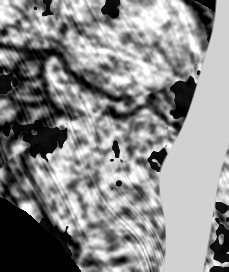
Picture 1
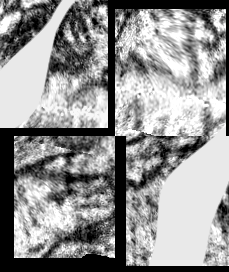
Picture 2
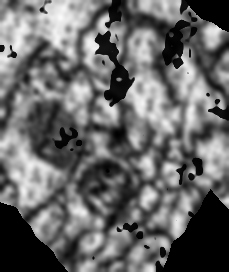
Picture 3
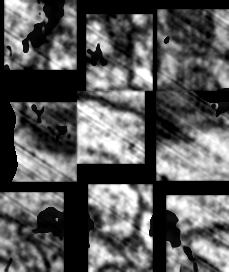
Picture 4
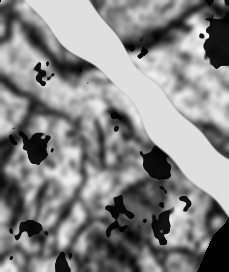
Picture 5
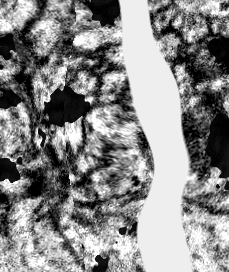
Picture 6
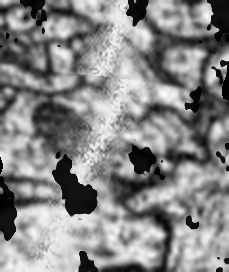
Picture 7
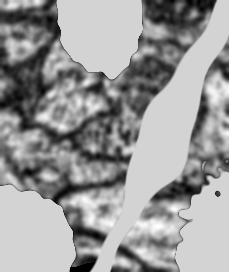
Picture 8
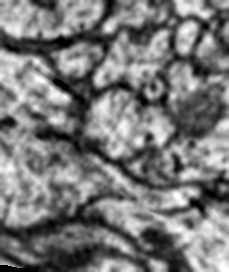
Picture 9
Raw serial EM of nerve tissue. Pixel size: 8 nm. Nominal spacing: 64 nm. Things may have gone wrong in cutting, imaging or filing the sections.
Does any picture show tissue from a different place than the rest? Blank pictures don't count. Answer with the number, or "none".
1

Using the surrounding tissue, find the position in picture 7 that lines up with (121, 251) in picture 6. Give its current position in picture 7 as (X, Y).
(93, 233)

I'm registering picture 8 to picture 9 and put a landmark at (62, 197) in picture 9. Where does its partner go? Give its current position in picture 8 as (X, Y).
(38, 186)

